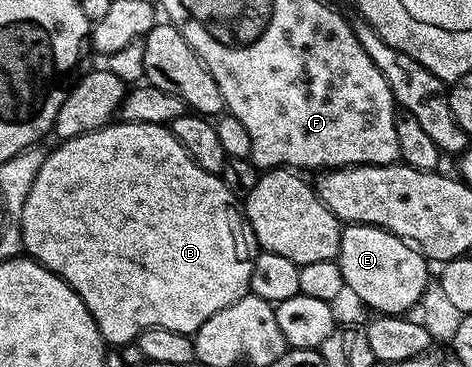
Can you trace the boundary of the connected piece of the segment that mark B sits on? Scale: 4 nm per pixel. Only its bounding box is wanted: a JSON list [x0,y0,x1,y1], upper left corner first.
[21,120,257,348]

